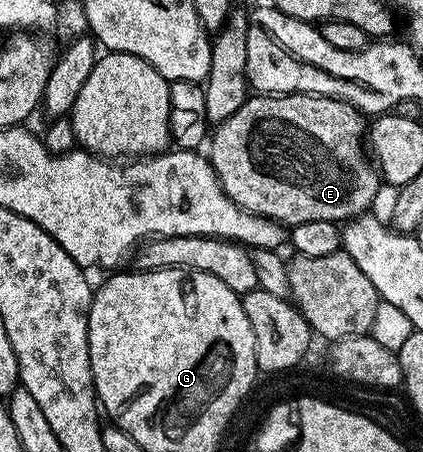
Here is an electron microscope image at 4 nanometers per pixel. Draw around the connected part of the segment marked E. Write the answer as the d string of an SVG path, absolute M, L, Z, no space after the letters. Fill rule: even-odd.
M258 93L213 128L208 158L226 196L254 215L263 215L287 228L304 225L304 221L349 221L373 208L370 206L380 184L379 172L364 150L362 119L363 112L332 95Z

